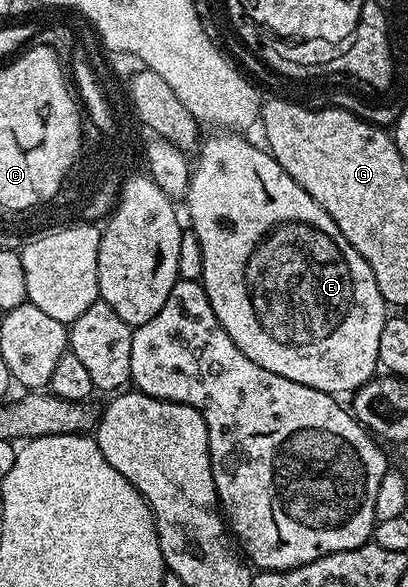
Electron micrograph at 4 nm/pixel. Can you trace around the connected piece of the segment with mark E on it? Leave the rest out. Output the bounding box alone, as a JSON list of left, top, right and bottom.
[186,133,386,393]

